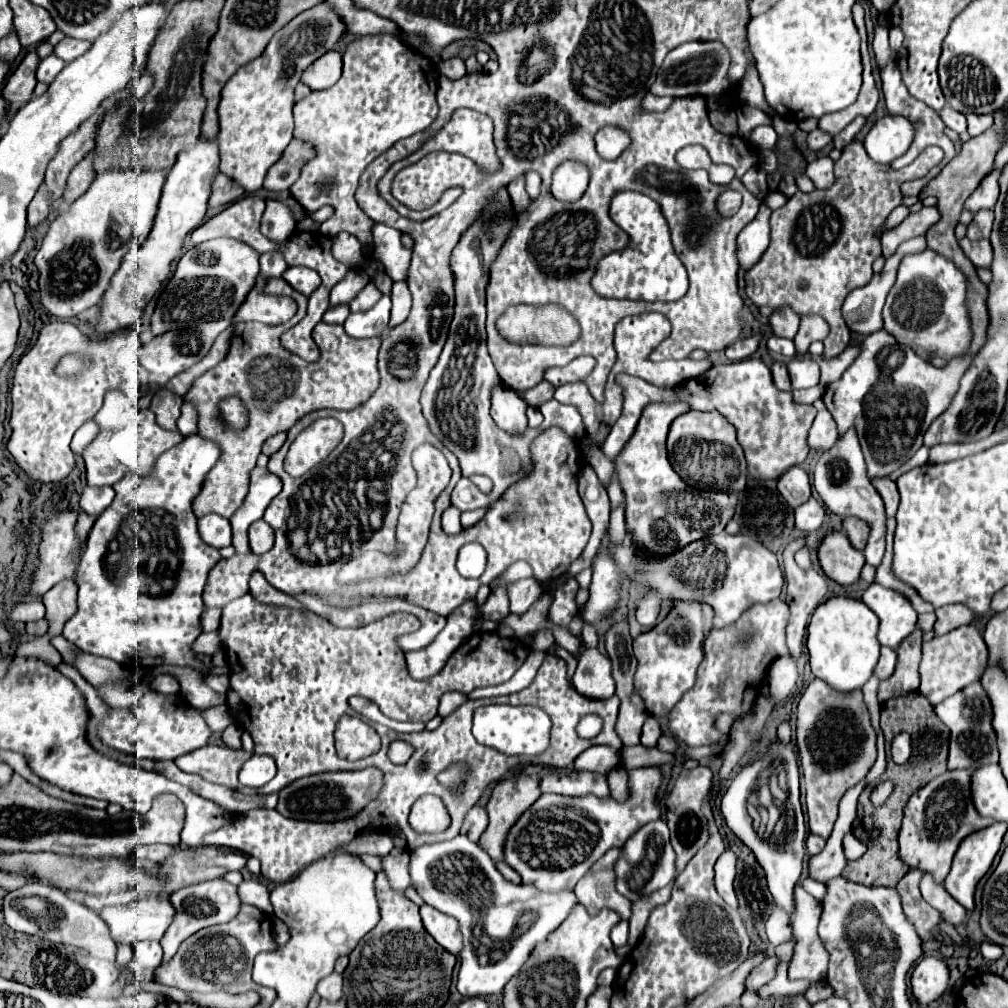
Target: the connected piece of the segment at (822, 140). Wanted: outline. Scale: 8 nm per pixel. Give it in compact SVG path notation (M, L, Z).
M818 128L816 130L812 130L810 134L808 134L807 145L812 152L818 152L818 150L822 150L826 144L830 144L832 142L832 136L826 136L824 132L820 132Z

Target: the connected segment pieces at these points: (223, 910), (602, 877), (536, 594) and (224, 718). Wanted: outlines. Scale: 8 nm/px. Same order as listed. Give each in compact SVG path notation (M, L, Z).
M216 878L216 880L206 880L206 882L198 882L186 888L180 888L176 892L170 894L170 904L174 906L176 914L174 914L174 922L170 924L168 932L162 936L162 948L164 948L164 958L162 960L170 960L170 956L178 950L180 942L186 940L188 936L192 936L194 932L214 926L214 924L224 924L228 920L232 920L236 916L236 912L240 910L240 898L236 894L236 886L228 884L224 878Z
M622 848L608 850L592 868L590 872L576 884L576 896L588 908L588 912L596 914L600 908L610 908L628 920L632 914L632 902L616 890L616 874L614 864L620 858Z
M534 578L522 579L509 585L507 593L510 598L510 612L517 615L528 612L528 608L540 598L542 592L544 588Z
M216 706L216 708L208 708L204 712L204 718L208 720L208 726L212 728L212 732L222 732L232 724L232 718L228 714L228 706Z

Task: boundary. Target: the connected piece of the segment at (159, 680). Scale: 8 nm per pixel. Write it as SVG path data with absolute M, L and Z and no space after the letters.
M158 674L152 682L150 688L156 692L166 692L166 694L179 694L180 684L172 674Z

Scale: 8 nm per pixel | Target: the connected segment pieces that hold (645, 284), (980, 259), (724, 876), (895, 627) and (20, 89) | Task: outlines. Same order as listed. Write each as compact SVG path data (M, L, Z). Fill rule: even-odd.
M620 190L610 202L610 218L630 236L630 246L608 254L592 278L592 286L604 298L628 298L644 302L674 302L688 292L688 274L678 260L672 244L668 224L658 202L636 190Z
M967 237L958 242L964 254L970 258L976 268L990 268L992 254L994 254L990 240L978 240L978 242L974 242L974 246Z
M726 850L714 866L714 870L716 870L716 890L724 898L724 902L730 904L730 906L738 906L738 898L736 898L736 892L734 892L734 876L736 876L734 866L736 866L736 856L734 856L732 850Z
M870 584L862 596L862 602L880 618L878 640L882 646L898 648L898 644L916 628L916 610L910 600L896 590Z
M30 50L20 62L20 66L8 76L2 96L10 102L10 112L18 112L18 108L24 106L32 98L32 90L36 86L38 64L40 64L40 58L36 50Z

